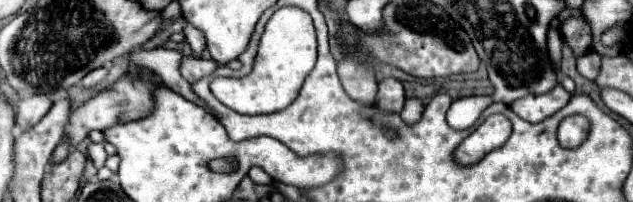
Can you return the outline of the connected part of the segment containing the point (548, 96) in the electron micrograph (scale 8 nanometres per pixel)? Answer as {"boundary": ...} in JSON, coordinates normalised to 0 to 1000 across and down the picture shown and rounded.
{"boundary":[[[878,411],[878,431],[866,460],[856,470],[831,470],[812,510],[806,510],[806,540],[825,579],[828,599],[837,609],[850,609],[869,569],[875,569],[882,540],[891,530],[891,510],[904,480],[904,460],[897,460],[885,411]]]}

